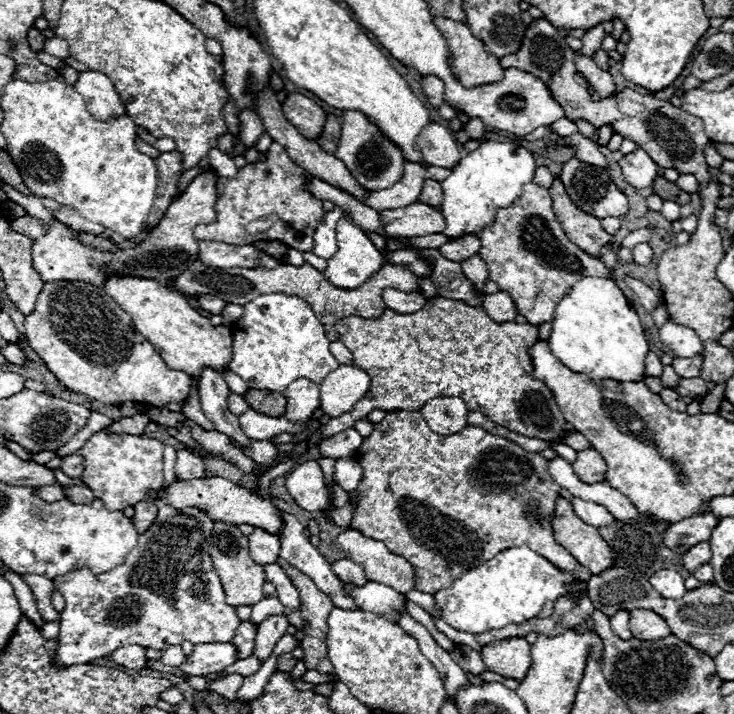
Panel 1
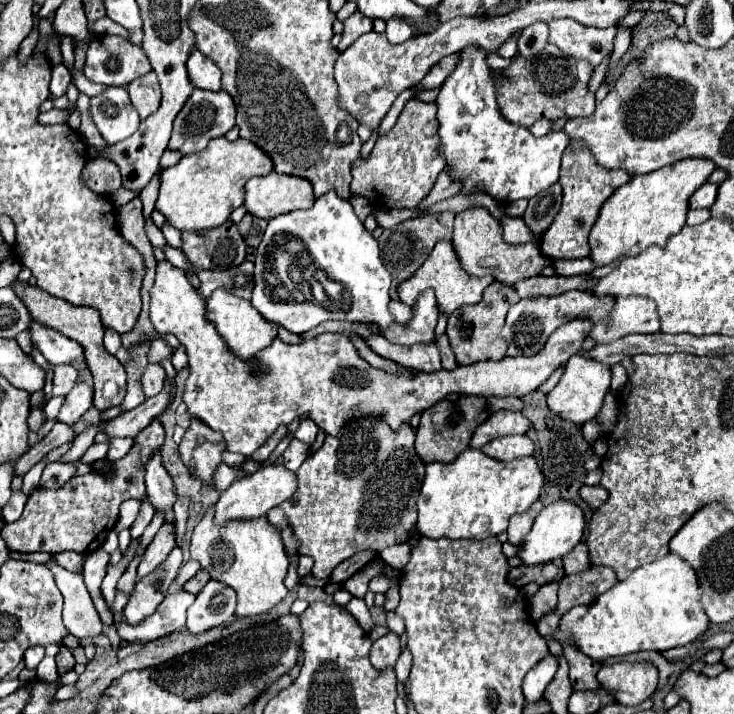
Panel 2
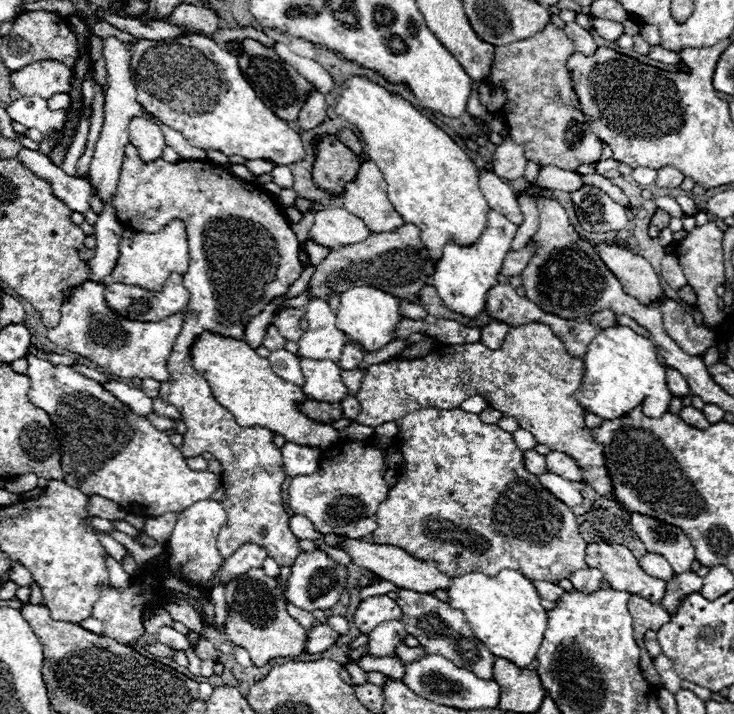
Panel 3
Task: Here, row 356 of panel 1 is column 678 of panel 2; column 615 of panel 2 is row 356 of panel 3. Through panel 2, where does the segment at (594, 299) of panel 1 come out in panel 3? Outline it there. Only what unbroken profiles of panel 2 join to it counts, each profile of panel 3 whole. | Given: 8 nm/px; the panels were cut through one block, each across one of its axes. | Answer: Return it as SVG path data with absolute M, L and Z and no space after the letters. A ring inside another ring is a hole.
M612 326L602 330L596 340L590 342L584 356L584 384L578 392L580 406L602 420L616 420L642 406L650 418L660 418L668 412L672 394L666 384L666 366L658 362L654 344L638 336L628 326Z

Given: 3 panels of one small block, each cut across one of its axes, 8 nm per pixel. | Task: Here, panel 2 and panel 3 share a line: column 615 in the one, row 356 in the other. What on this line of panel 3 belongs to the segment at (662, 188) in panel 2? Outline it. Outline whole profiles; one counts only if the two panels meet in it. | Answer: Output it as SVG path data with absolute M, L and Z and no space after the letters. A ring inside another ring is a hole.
M204 332L196 340L196 344L192 346L192 364L208 380L216 400L220 400L220 404L224 404L224 408L228 408L228 412L232 412L232 416L236 418L236 422L240 426L264 426L264 428L270 428L276 434L282 434L288 442L318 448L318 450L326 450L326 448L330 448L332 444L338 442L338 430L336 428L332 428L330 424L318 424L298 410L298 404L304 402L302 388L296 386L296 384L290 384L290 382L282 380L278 374L274 374L268 360L258 356L256 350L250 348L244 340L222 338L222 336L216 336L212 332Z

